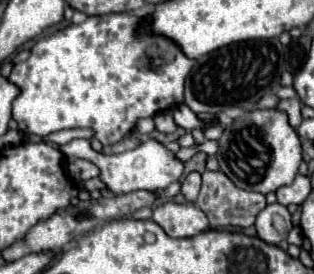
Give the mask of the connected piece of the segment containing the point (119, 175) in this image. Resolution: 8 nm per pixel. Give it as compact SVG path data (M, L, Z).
M72 140L64 146L60 146L60 152L66 154L66 156L74 156L74 158L94 162L100 168L102 182L106 182L106 186L114 194L126 194L126 192L132 192L132 190L160 192L160 190L168 188L172 182L176 182L182 176L182 168L184 168L182 162L178 162L174 158L174 154L166 146L158 144L156 140L146 140L138 148L122 152L122 154L114 154L114 156L94 152L92 146L90 146L90 140Z

